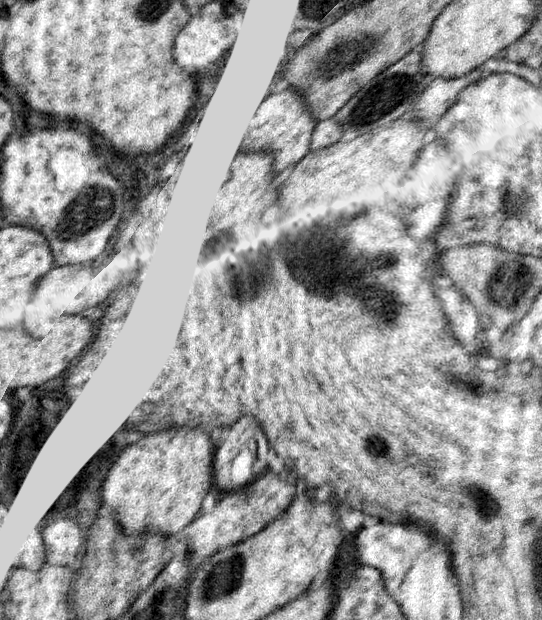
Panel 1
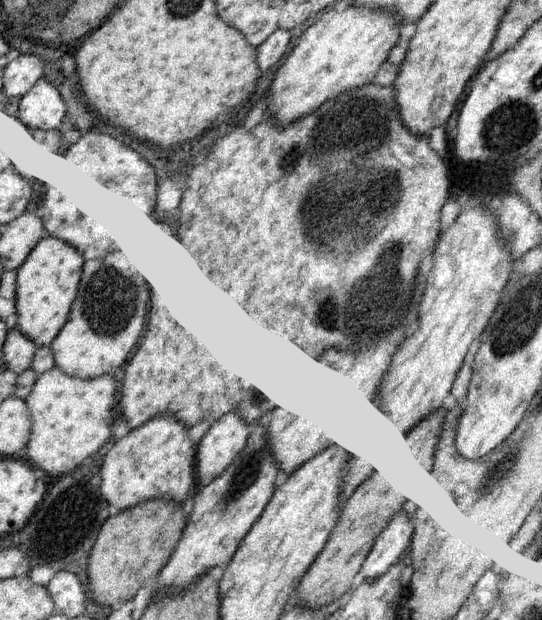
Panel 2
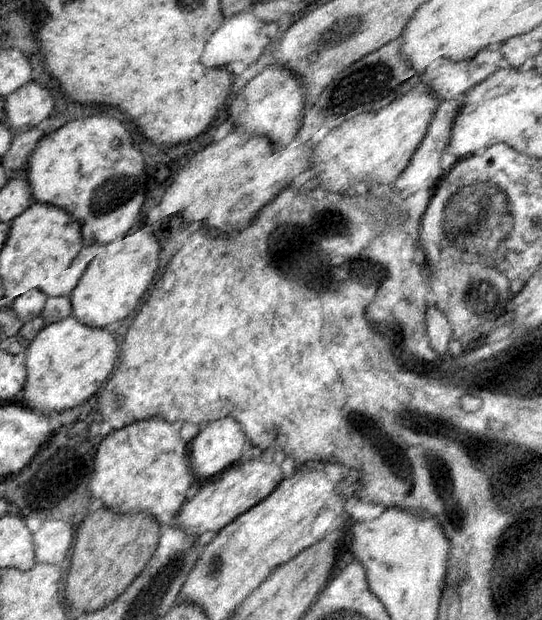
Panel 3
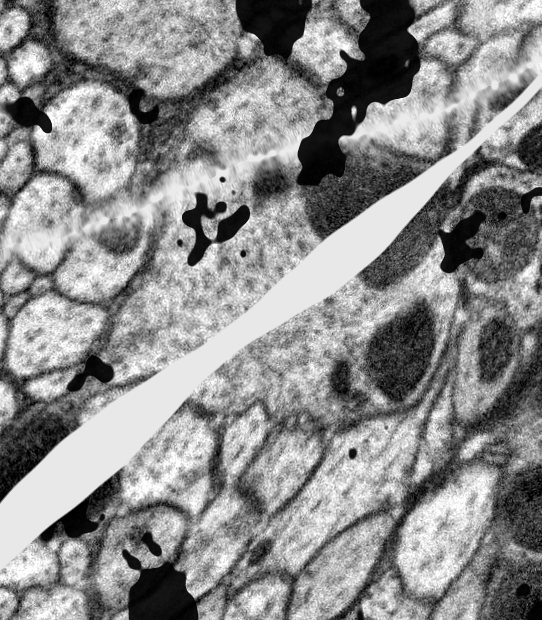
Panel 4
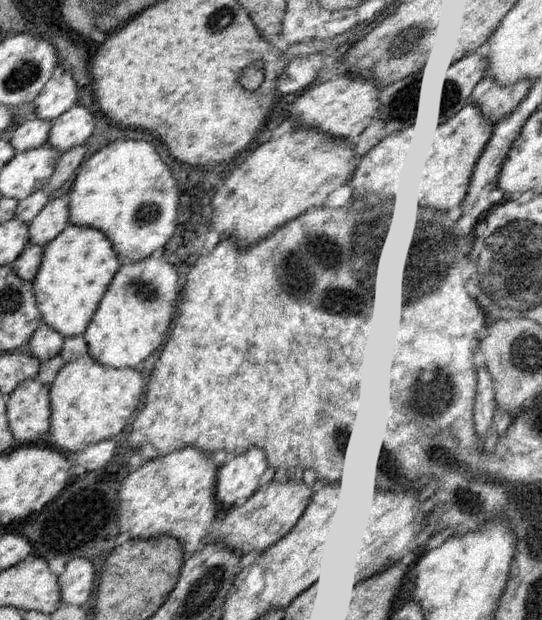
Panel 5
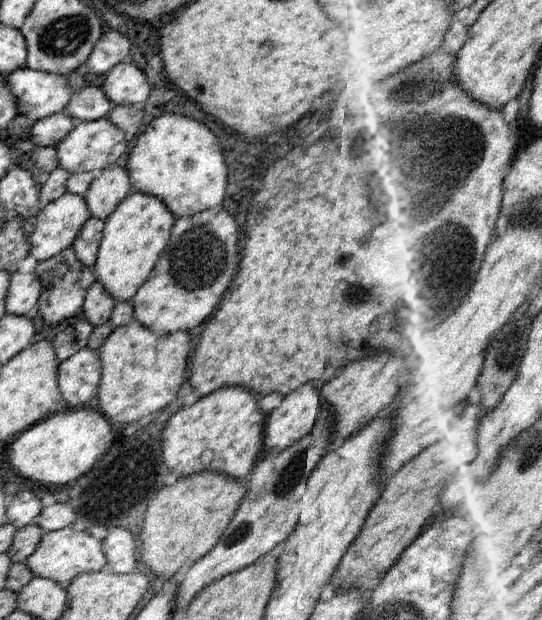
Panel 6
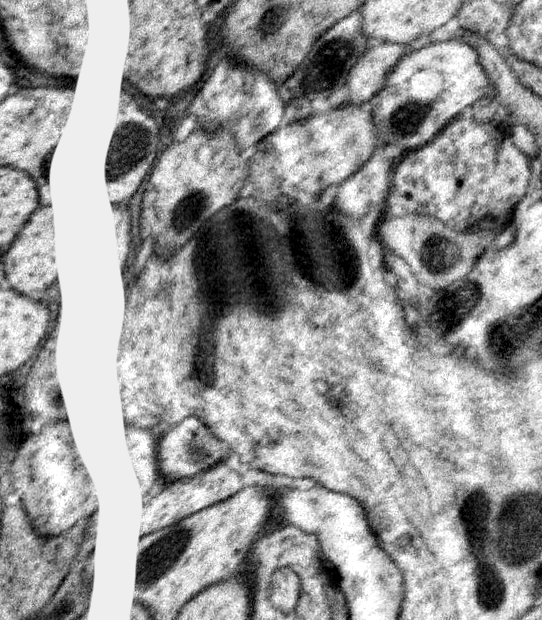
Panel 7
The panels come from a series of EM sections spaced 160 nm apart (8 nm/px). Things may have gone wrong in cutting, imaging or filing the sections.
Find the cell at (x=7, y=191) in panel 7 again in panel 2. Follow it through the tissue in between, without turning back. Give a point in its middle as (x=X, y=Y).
(x=49, y=281)

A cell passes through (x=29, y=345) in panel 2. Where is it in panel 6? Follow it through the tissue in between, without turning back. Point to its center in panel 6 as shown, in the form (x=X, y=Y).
(x=98, y=308)

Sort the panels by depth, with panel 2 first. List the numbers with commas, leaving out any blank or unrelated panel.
2, 6, 4, 5, 3, 1, 7

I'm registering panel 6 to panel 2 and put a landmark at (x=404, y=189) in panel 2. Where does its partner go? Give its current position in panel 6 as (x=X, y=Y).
(x=480, y=143)

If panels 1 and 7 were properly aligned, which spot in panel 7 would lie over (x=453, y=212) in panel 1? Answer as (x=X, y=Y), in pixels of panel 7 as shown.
(x=398, y=195)

